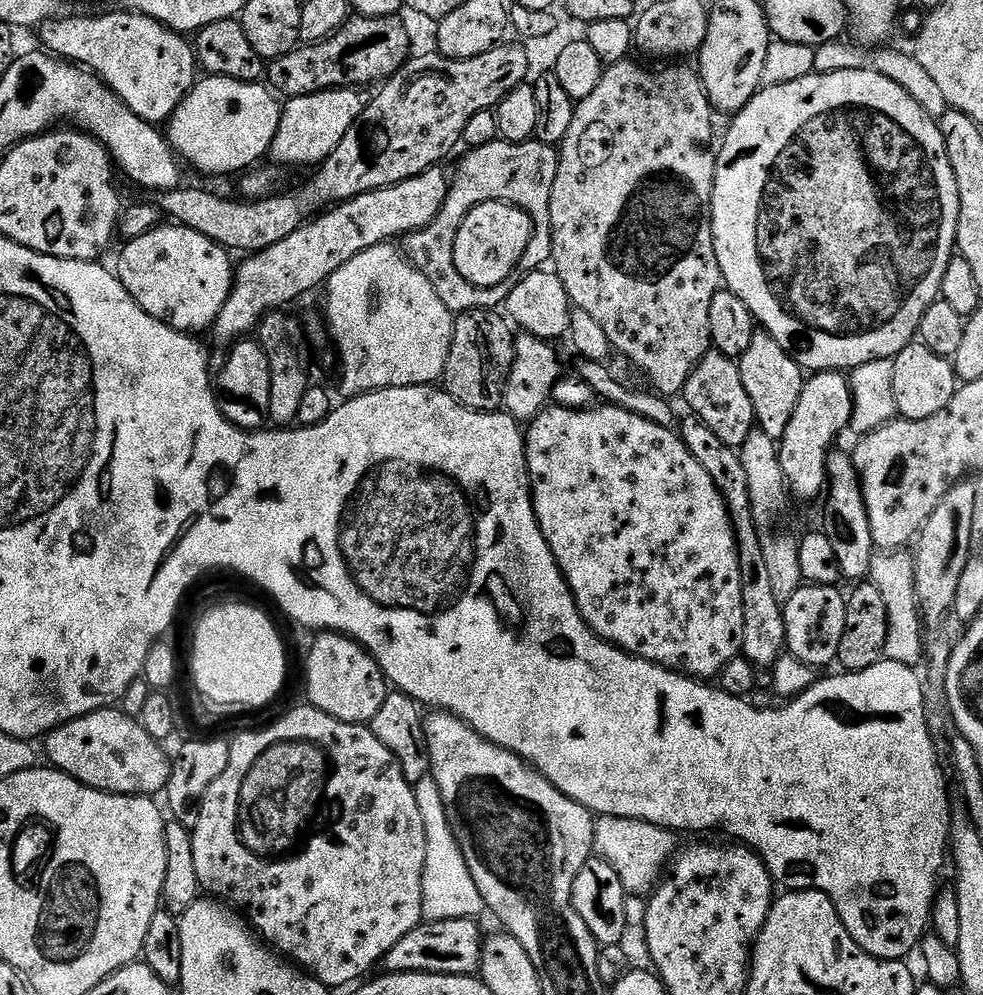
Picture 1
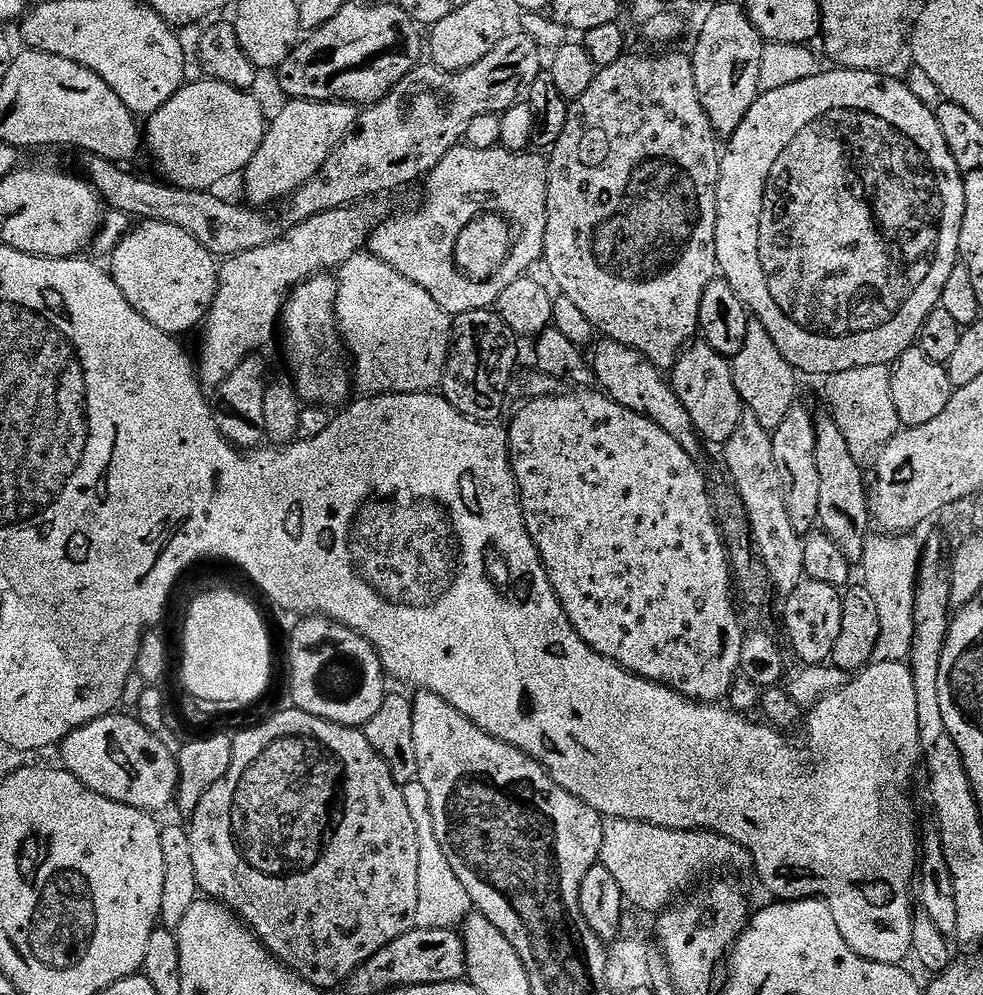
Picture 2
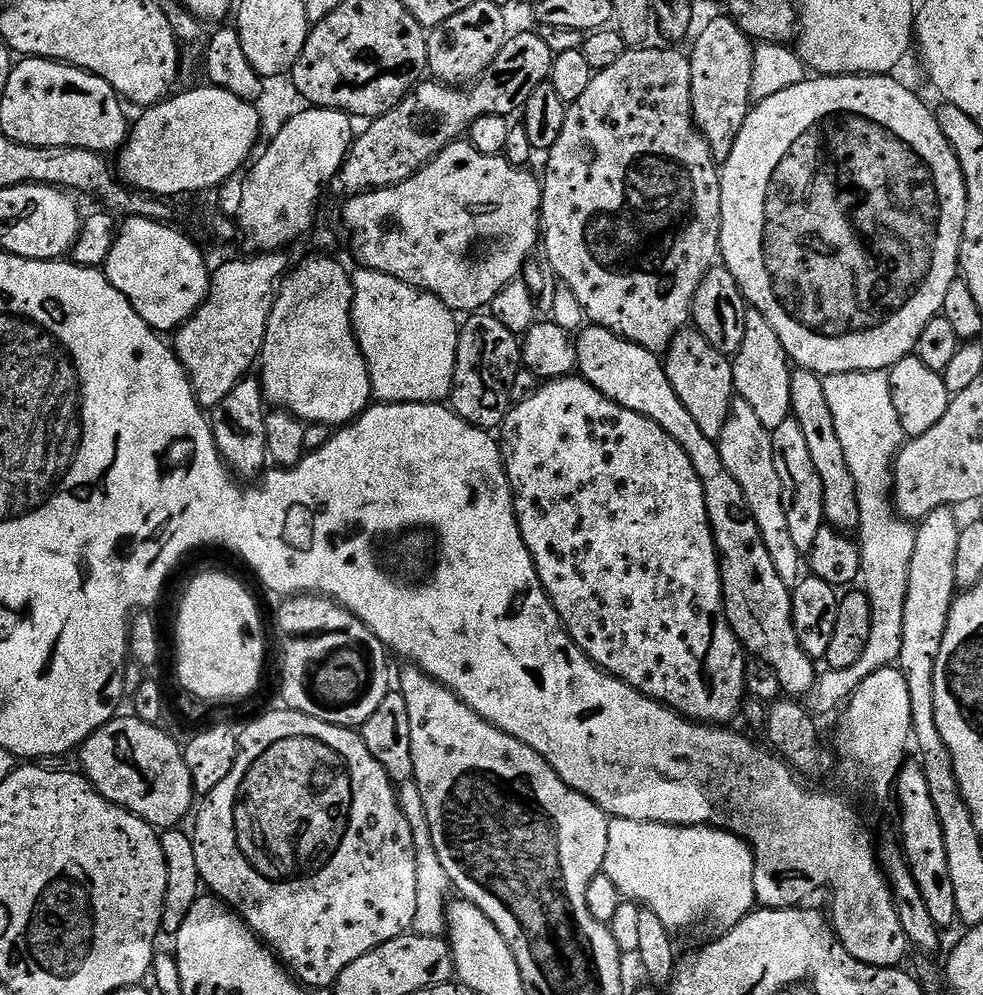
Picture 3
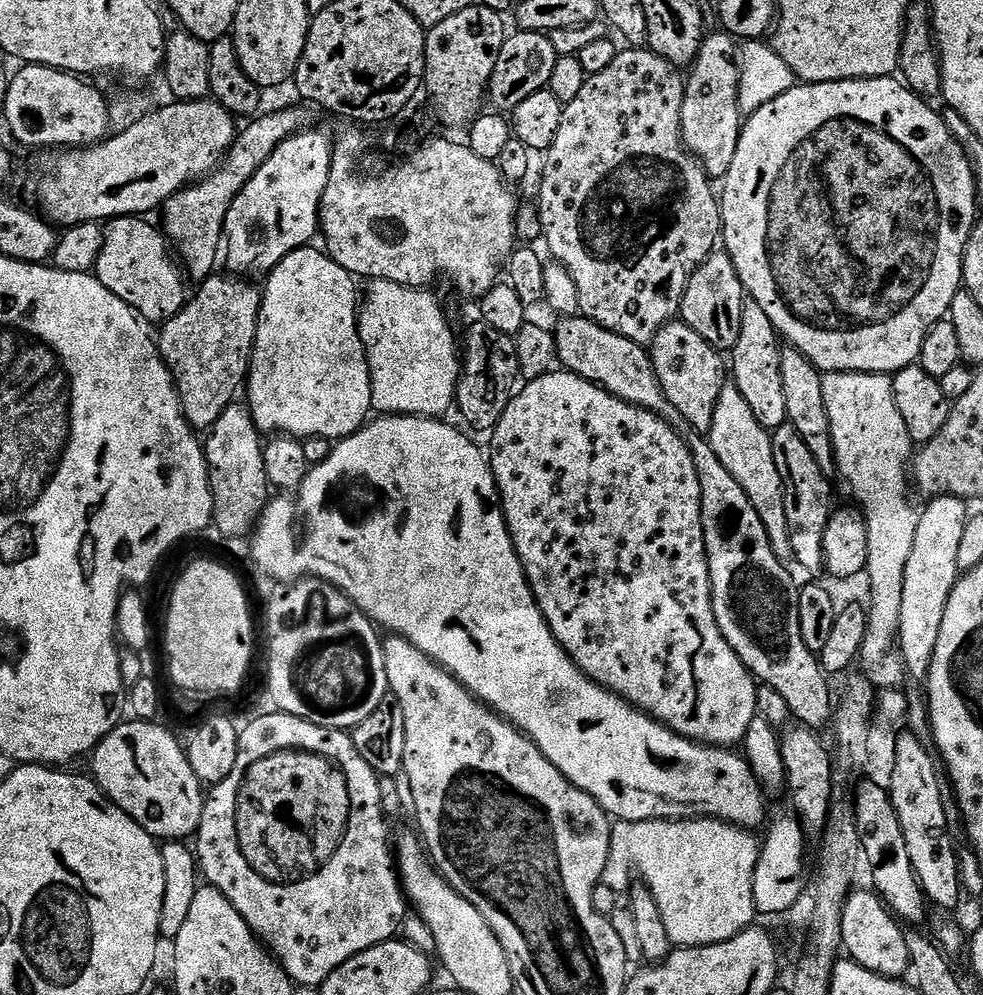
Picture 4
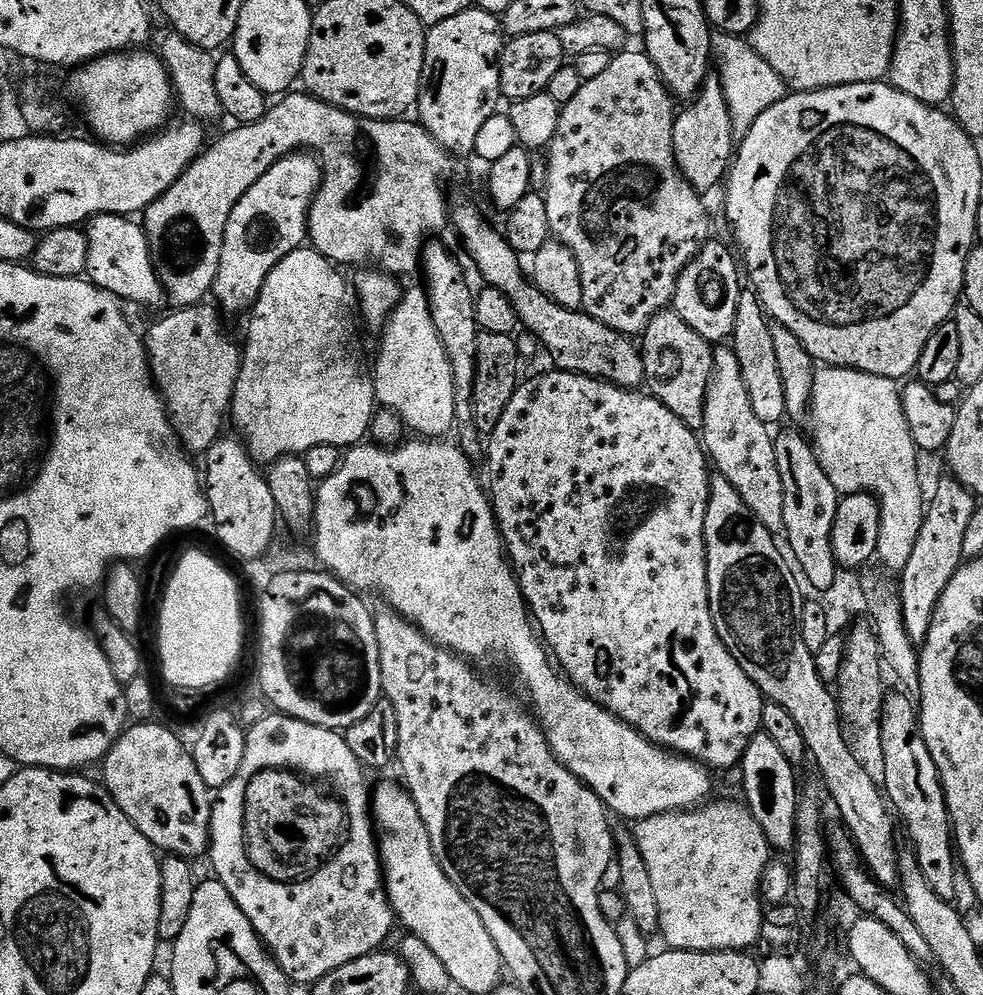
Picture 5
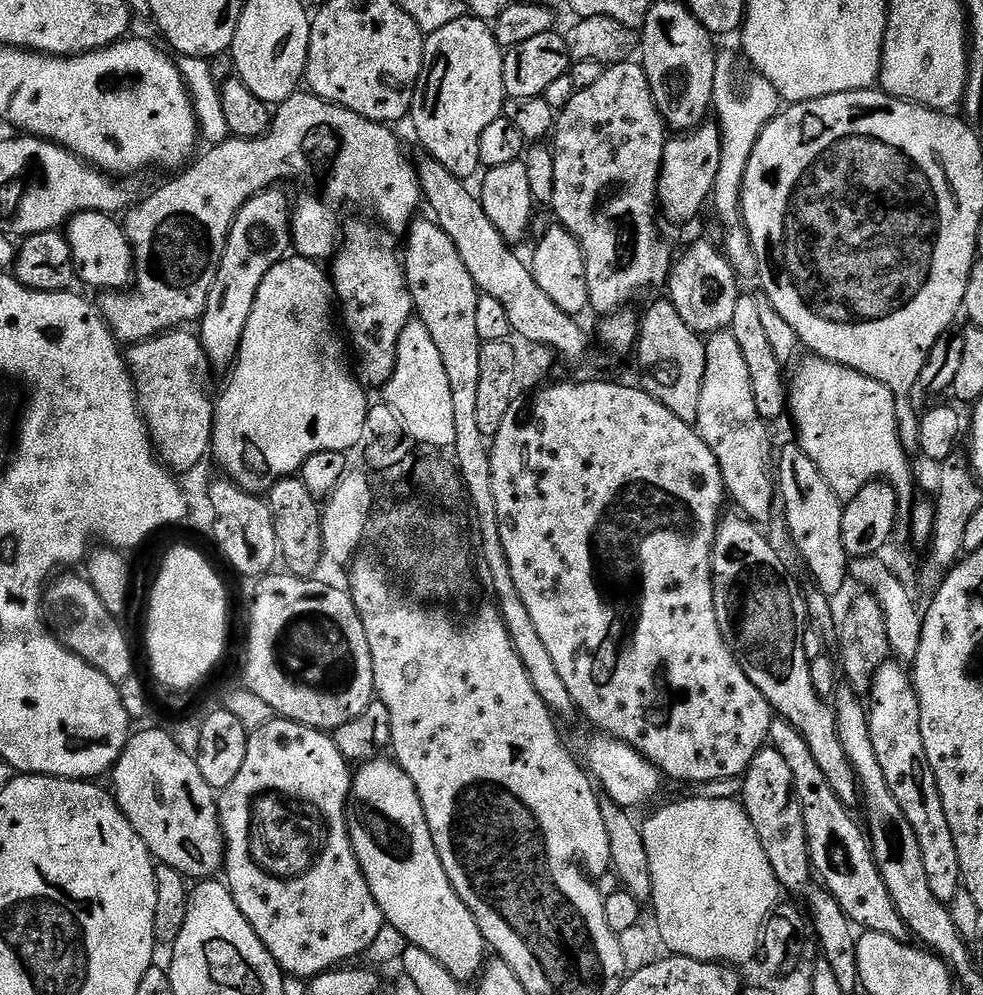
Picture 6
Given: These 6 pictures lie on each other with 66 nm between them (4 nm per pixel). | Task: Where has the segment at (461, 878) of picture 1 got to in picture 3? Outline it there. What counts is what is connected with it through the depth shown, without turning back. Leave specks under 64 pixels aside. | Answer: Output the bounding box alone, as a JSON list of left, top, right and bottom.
[399,779,454,936]

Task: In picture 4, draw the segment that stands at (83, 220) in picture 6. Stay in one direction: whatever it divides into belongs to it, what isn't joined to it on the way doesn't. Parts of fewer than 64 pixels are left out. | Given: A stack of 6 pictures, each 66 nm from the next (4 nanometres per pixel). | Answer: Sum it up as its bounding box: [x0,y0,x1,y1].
[94,216,190,326]

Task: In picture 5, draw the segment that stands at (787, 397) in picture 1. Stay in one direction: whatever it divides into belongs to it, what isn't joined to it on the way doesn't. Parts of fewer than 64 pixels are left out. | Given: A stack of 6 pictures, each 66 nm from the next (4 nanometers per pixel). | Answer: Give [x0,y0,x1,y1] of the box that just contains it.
[730,291,788,426]

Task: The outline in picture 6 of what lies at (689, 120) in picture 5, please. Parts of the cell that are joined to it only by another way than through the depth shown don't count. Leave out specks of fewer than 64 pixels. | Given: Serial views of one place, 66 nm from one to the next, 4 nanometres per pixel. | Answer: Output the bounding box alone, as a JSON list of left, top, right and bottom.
[658,122,722,224]

